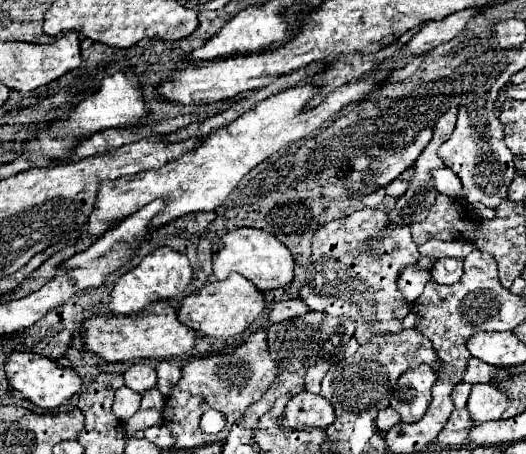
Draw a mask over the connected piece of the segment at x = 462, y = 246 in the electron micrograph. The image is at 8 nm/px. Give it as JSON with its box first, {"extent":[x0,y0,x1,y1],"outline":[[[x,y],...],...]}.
{"extent":[417,241,475,257],"outline":[[[427,241],[417,247],[423,257],[465,257],[471,253],[475,247],[471,243],[461,243],[461,241]]]}

